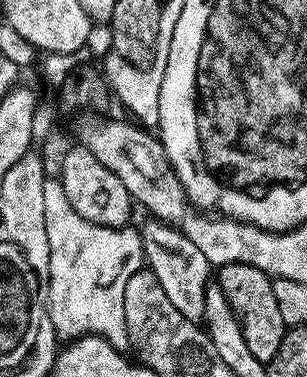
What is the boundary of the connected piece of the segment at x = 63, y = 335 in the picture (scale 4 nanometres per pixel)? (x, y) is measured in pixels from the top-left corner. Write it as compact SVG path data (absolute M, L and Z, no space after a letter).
M58 179L45 180L42 196L46 206L46 239L50 243L48 310L57 338L67 343L78 337L105 337L116 349L127 350L122 299L130 275L146 265L140 229L108 229L82 219L70 207L70 199L66 199L66 191Z

